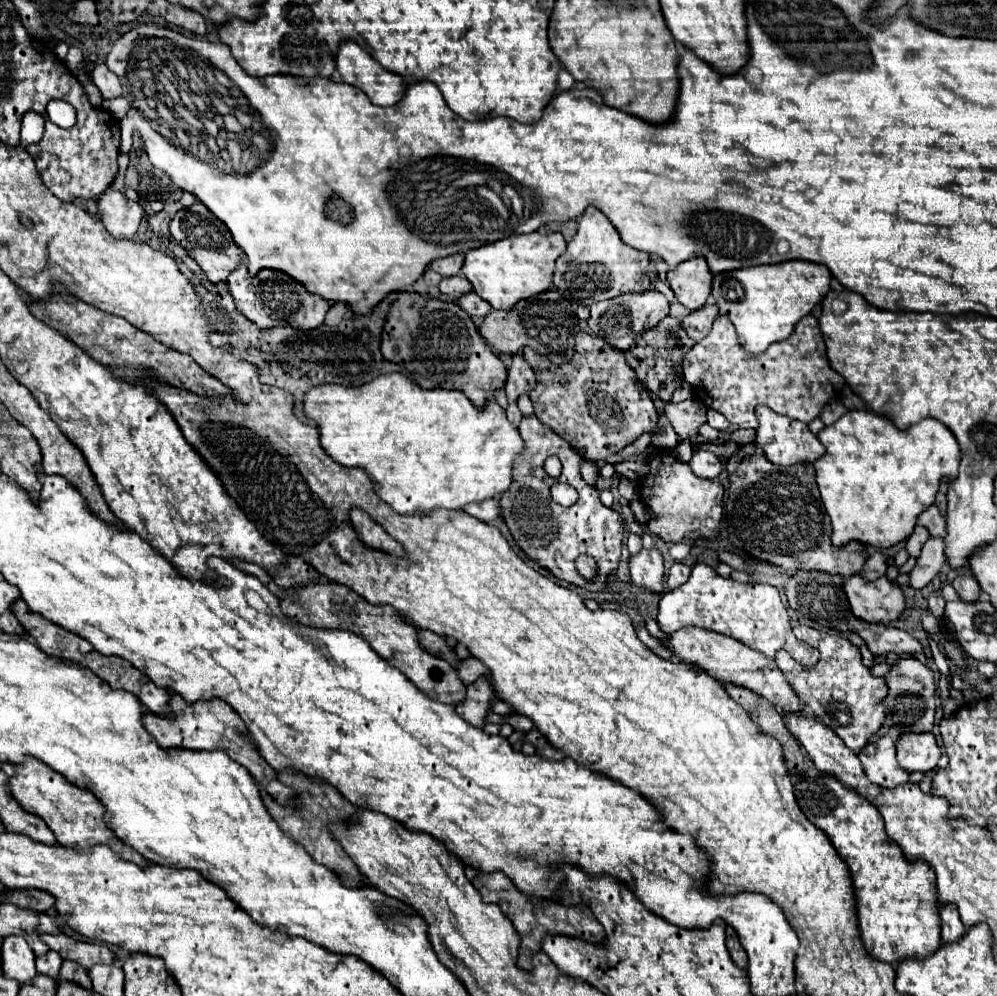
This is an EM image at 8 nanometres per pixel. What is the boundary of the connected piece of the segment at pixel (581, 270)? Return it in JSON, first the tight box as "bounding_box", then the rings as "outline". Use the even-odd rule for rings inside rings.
{"bounding_box":[553,205,649,307],"outline":[[[589,205],[577,219],[577,225],[577,233],[567,243],[567,251],[555,263],[553,285],[557,291],[567,299],[589,307],[625,291],[649,289],[649,279],[645,277],[649,255],[625,245],[615,225],[597,207]]]}

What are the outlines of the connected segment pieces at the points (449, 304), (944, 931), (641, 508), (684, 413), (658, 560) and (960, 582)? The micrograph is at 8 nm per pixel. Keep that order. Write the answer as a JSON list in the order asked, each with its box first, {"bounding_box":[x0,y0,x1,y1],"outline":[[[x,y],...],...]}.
[{"bounding_box":[381,291,507,407],"outline":[[[403,291],[397,295],[383,325],[381,353],[387,361],[405,365],[411,379],[423,389],[459,389],[477,407],[493,397],[493,391],[503,387],[507,379],[503,361],[491,351],[463,309],[453,301],[421,293]]]},{"bounding_box":[941,907,965,943],"outline":[[[941,907],[941,939],[943,943],[953,943],[959,941],[965,935],[965,925],[961,923],[957,915],[957,907]]]},{"bounding_box":[631,499,651,523],"outline":[[[639,499],[631,501],[631,509],[633,509],[633,513],[635,513],[635,517],[637,517],[639,523],[647,523],[647,519],[651,519],[649,509],[643,503],[639,503]]]},{"bounding_box":[665,397,707,441],"outline":[[[695,397],[681,403],[673,403],[673,401],[665,403],[665,417],[677,431],[679,441],[697,435],[699,425],[705,423],[705,411],[707,407],[699,403]]]},{"bounding_box":[629,547,663,593],"outline":[[[655,547],[631,555],[629,571],[635,585],[643,585],[655,593],[663,591],[663,557]]]},{"bounding_box":[951,575,981,601],"outline":[[[957,575],[951,585],[963,601],[977,601],[979,599],[981,589],[979,589],[979,583],[975,581],[973,575]]]}]

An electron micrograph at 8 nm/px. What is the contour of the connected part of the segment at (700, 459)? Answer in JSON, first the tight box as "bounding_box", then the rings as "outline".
{"bounding_box":[689,449,721,479],"outline":[[[701,449],[693,453],[693,459],[689,461],[689,467],[693,469],[693,473],[697,473],[699,477],[705,477],[705,479],[713,479],[721,473],[719,457],[711,451],[701,451]]]}

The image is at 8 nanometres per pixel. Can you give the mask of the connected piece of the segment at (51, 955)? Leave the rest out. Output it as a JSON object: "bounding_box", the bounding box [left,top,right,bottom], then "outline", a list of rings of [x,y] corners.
{"bounding_box":[37,951,63,979],"outline":[[[49,951],[47,955],[37,957],[37,971],[39,971],[41,975],[49,975],[49,977],[57,979],[57,977],[59,977],[61,963],[63,963],[63,959],[61,959],[55,951]]]}

